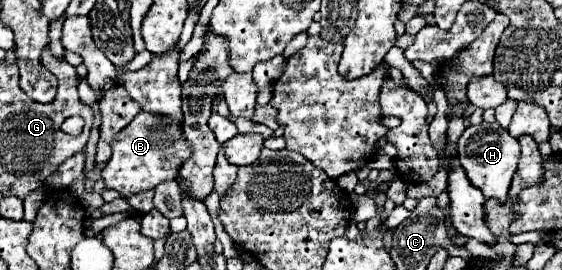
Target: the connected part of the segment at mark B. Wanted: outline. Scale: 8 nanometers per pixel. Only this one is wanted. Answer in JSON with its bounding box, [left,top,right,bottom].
[102,112,188,198]

